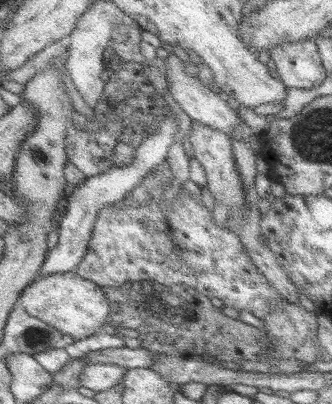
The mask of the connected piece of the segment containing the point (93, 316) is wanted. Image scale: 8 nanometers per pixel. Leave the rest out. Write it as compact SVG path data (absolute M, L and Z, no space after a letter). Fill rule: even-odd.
M73 271L51 273L29 282L19 294L17 302L30 317L43 321L64 335L72 336L76 341L100 332L102 325L106 325L105 319L109 312L109 305L102 288L98 286L77 276Z

